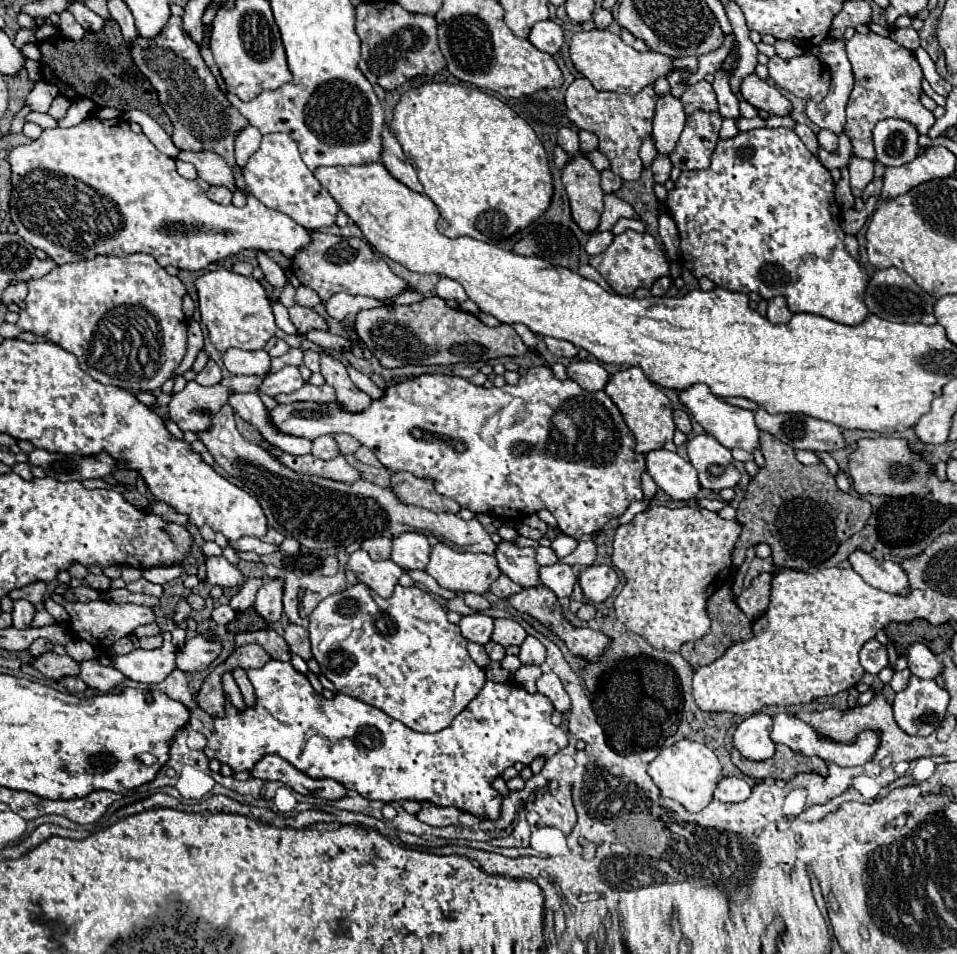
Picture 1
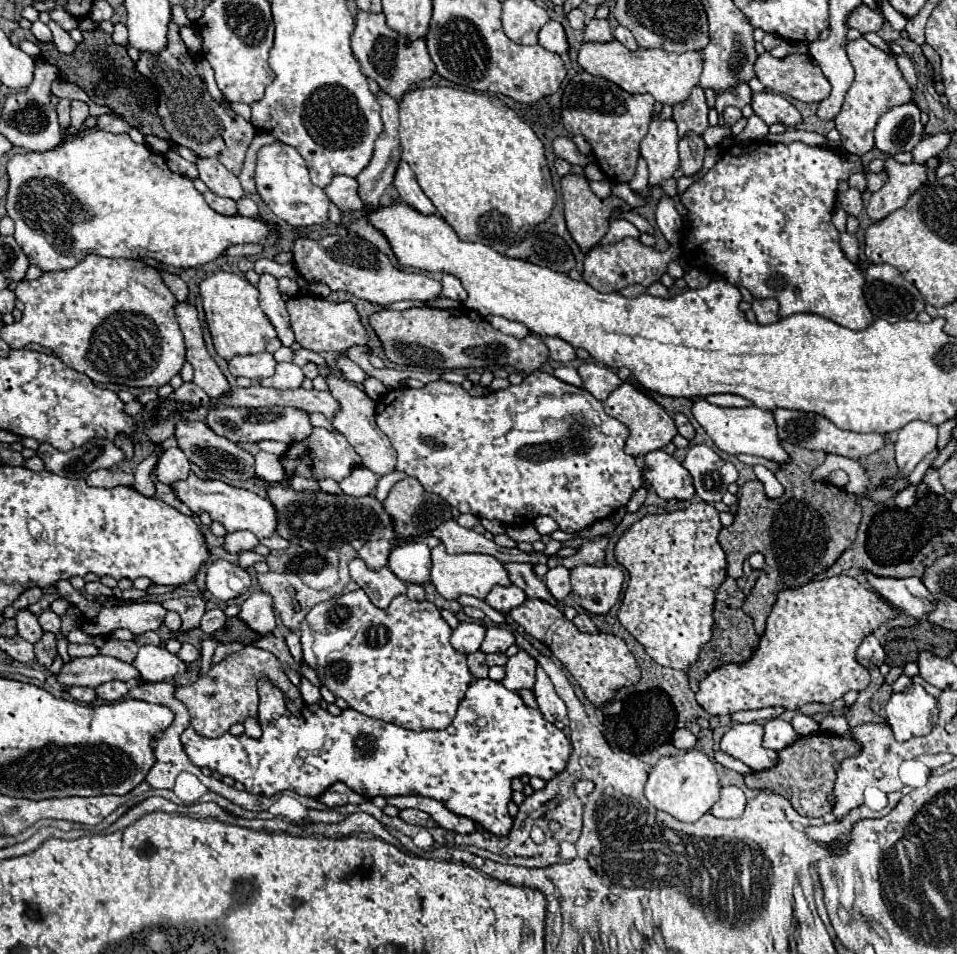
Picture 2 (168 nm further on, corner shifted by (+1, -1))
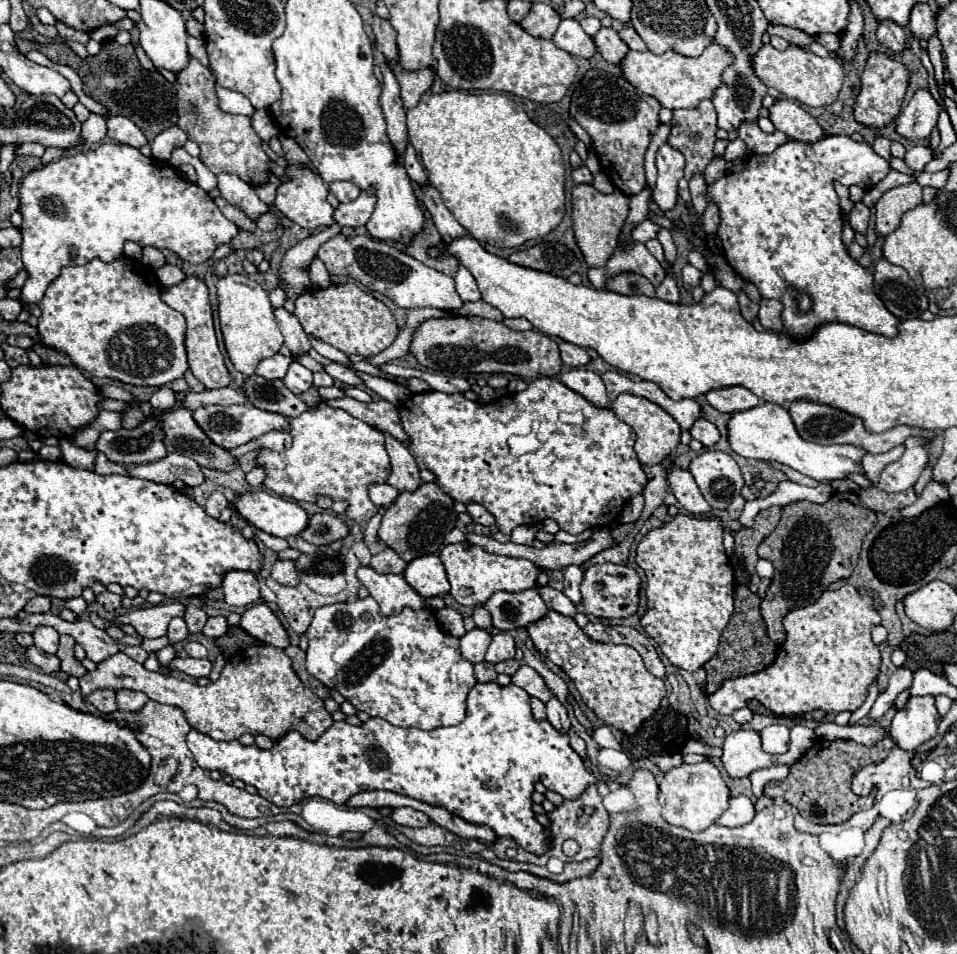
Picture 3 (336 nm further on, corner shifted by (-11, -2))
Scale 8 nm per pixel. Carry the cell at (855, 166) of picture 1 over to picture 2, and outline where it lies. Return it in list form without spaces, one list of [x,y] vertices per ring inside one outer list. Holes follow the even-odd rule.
[[[849,187],[847,191],[837,195],[837,205],[845,209],[847,215],[859,215],[863,209],[863,199],[861,199],[861,191],[855,187]]]

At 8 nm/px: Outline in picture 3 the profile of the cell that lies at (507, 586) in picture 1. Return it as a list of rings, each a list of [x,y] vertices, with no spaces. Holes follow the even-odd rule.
[[[535,588],[517,594],[495,592],[483,606],[491,614],[493,626],[501,632],[523,630],[535,620],[541,620],[549,610]]]

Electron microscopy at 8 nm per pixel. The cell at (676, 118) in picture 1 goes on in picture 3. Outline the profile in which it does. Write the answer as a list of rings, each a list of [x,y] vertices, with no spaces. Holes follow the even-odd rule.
[[[663,144],[657,152],[657,186],[653,192],[659,208],[671,210],[677,202],[677,182],[683,178],[685,158],[679,150],[673,150],[669,144]]]

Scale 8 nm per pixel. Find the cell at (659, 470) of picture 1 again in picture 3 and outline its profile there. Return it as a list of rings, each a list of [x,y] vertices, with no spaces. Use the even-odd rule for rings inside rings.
[[[669,470],[669,484],[671,490],[675,494],[675,498],[679,500],[679,504],[693,516],[707,516],[711,512],[711,506],[705,502],[705,498],[701,496],[693,476],[687,470]]]

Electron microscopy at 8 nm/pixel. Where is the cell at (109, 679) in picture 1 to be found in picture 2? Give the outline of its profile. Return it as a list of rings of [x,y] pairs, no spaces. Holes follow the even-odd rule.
[[[113,679],[113,681],[107,681],[103,685],[99,685],[95,689],[95,693],[103,699],[103,701],[119,701],[127,695],[127,683],[125,681],[119,681],[119,679]]]

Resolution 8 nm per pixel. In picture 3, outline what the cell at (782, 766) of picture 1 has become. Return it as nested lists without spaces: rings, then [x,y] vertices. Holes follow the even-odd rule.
[[[885,738],[877,746],[863,746],[853,740],[815,740],[815,744],[805,752],[801,760],[797,760],[791,766],[791,772],[781,782],[767,782],[765,784],[765,796],[769,798],[783,798],[791,806],[799,810],[803,818],[815,824],[843,824],[853,814],[861,810],[869,810],[875,802],[876,790],[867,796],[855,796],[851,792],[851,780],[857,770],[869,764],[877,764],[879,760],[885,760],[889,750],[893,748],[893,740]]]

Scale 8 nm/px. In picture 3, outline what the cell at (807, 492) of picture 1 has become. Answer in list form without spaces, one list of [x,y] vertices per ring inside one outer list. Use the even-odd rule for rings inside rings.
[[[839,492],[833,494],[823,506],[813,502],[793,502],[785,506],[781,524],[759,544],[757,550],[759,558],[765,558],[775,566],[775,576],[765,600],[761,602],[761,614],[767,624],[769,638],[775,644],[785,640],[781,620],[787,616],[787,612],[813,604],[831,582],[851,576],[859,558],[863,536],[875,526],[875,522],[875,512],[863,508],[857,502],[857,496],[853,504],[845,500],[845,494]]]

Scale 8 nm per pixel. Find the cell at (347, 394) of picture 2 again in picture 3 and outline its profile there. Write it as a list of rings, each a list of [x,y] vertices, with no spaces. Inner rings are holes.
[[[387,436],[385,448],[387,448],[387,454],[391,458],[391,476],[389,476],[387,484],[397,488],[399,492],[417,490],[423,482],[419,478],[419,468],[415,464],[415,458],[407,450],[407,446],[401,444],[399,440]]]

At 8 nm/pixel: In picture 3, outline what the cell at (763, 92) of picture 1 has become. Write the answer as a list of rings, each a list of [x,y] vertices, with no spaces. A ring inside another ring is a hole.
[[[777,100],[773,108],[769,108],[769,112],[769,120],[773,122],[773,126],[785,132],[791,140],[817,142],[827,136],[817,120],[791,100]]]

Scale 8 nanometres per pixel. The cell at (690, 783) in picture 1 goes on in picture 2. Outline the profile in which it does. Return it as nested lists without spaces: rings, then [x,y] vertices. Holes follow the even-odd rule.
[[[699,749],[683,751],[681,755],[667,755],[661,757],[659,763],[651,769],[649,781],[645,785],[645,797],[655,809],[661,809],[679,821],[697,821],[705,815],[715,801],[719,799],[719,777],[715,771],[713,761]]]

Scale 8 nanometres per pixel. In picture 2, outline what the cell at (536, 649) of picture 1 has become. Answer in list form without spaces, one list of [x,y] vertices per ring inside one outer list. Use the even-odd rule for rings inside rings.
[[[519,651],[517,655],[513,655],[507,665],[505,665],[505,677],[501,679],[501,685],[505,689],[511,691],[519,691],[519,689],[533,689],[535,685],[535,669],[537,669],[537,661],[533,655],[529,655],[527,651]]]

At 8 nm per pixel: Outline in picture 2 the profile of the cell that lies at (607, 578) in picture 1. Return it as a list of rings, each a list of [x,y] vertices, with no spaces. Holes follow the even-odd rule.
[[[579,565],[571,569],[571,585],[587,613],[609,613],[619,599],[623,571],[611,565]]]

